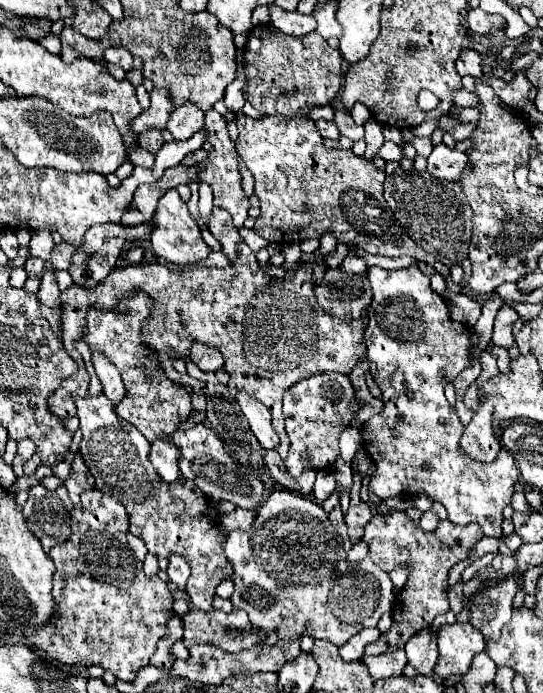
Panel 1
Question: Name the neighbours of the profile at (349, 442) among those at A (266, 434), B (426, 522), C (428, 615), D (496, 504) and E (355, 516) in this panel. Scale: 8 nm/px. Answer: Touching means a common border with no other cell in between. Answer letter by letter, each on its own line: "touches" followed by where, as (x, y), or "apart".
A: apart
B: apart
C: apart
D: touches (361, 434)
E: apart

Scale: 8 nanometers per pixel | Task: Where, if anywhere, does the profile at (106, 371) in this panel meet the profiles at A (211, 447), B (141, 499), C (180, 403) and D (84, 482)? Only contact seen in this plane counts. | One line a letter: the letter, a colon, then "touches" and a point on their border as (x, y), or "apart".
A: apart
B: touches (109, 398)
C: touches (117, 369)
D: apart

